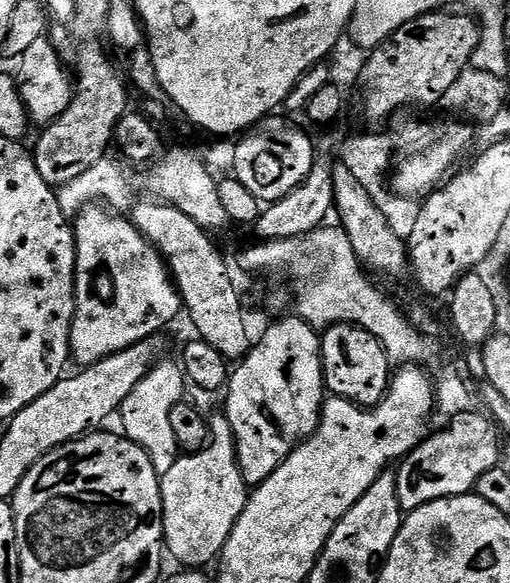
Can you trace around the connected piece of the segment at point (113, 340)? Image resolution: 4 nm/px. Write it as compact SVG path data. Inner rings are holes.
M94 204L85 207L75 219L73 226L73 239L77 241L77 307L73 317L73 328L71 330L71 340L69 349L72 357L81 361L82 367L92 366L94 362L101 362L107 356L111 356L120 350L126 350L129 346L134 346L136 342L142 342L145 338L152 338L160 335L161 329L168 322L173 322L177 318L177 313L182 313L183 303L181 293L177 291L177 283L173 280L173 275L169 273L169 267L165 265L165 259L161 253L153 247L144 236L137 231L136 226L128 217L122 216L117 212L110 212L104 205Z

